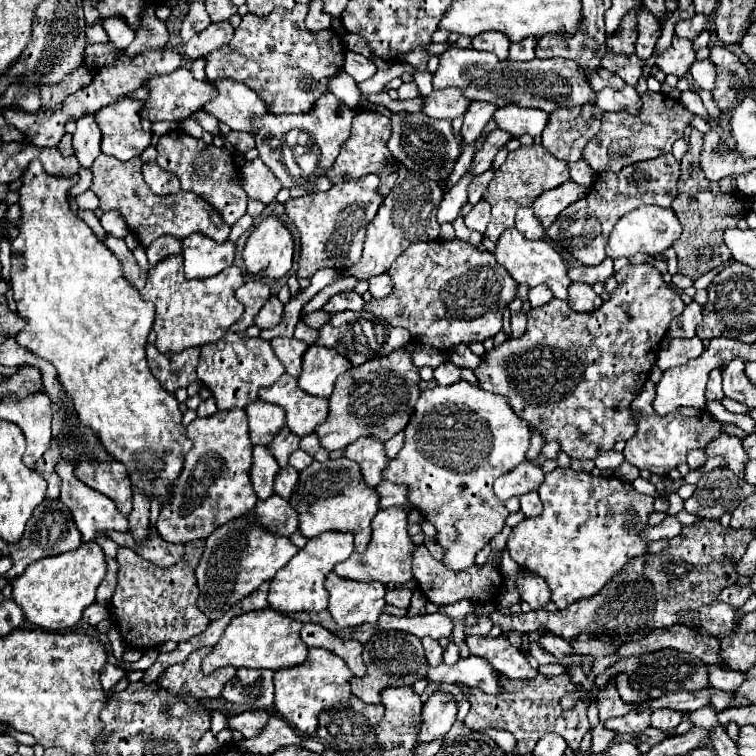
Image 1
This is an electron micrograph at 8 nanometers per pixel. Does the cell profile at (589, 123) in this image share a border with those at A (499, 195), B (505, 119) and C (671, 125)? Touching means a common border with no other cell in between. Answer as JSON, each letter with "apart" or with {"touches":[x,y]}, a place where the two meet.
{"A":{"touches":[553,155]},"B":{"touches":[545,124]},"C":{"touches":[586,144]}}

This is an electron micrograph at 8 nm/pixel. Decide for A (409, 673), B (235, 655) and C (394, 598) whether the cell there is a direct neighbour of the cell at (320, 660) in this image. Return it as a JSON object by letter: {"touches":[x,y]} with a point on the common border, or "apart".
{"A":{"touches":[350,686]},"B":{"touches":[296,664]},"C":"apart"}

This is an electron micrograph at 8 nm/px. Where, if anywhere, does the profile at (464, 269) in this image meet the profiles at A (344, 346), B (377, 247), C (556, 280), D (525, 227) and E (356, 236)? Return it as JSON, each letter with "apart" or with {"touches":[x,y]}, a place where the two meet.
{"A":{"touches":[389,324]},"B":{"touches":[409,247]},"C":{"touches":[505,269]},"D":"apart","E":"apart"}

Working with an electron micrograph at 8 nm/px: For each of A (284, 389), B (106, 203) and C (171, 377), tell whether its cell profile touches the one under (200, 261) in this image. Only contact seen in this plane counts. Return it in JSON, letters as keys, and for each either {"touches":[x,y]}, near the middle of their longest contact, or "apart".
{"A":"apart","B":{"touches":[205,236]},"C":"apart"}

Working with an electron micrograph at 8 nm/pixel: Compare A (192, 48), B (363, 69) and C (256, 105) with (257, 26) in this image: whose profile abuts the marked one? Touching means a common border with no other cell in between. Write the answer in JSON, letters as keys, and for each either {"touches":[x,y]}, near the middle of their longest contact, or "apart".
{"A":{"touches":[222,46]},"B":{"touches":[344,59]},"C":{"touches":[247,86]}}

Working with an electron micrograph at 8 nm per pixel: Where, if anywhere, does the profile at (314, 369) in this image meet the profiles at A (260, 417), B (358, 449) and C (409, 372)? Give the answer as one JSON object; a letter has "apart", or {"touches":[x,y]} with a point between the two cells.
{"A":"apart","B":"apart","C":{"touches":[336,380]}}

